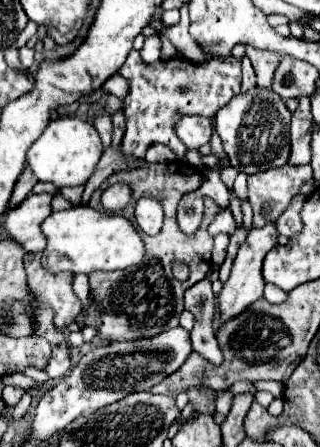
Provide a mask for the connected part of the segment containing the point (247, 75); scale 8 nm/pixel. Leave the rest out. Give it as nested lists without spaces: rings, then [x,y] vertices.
[[[244,56],[244,60],[242,60],[242,92],[250,90],[254,86],[256,86],[256,74],[254,74],[250,60]]]

